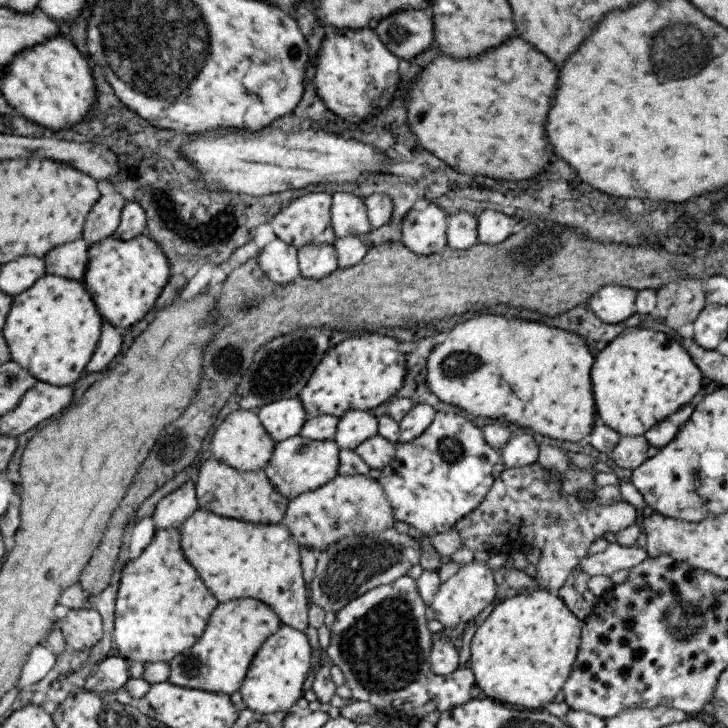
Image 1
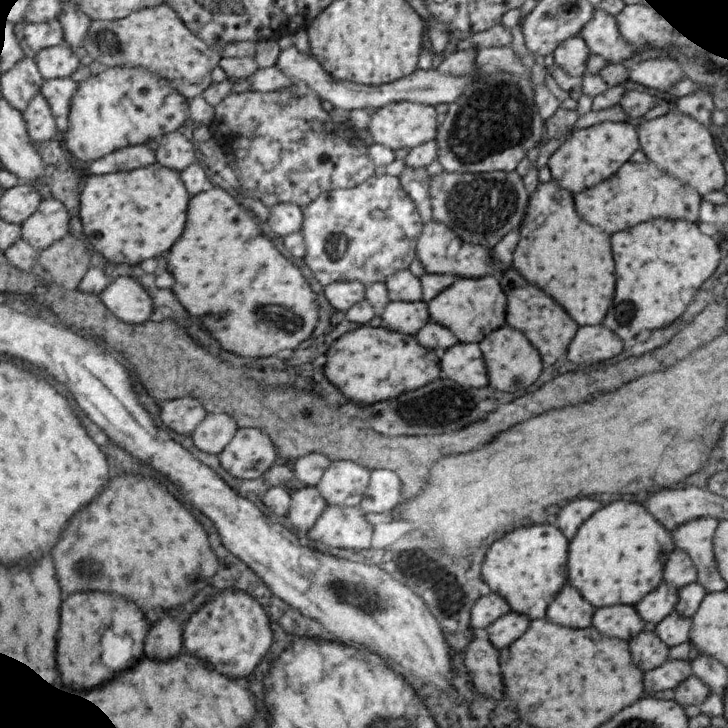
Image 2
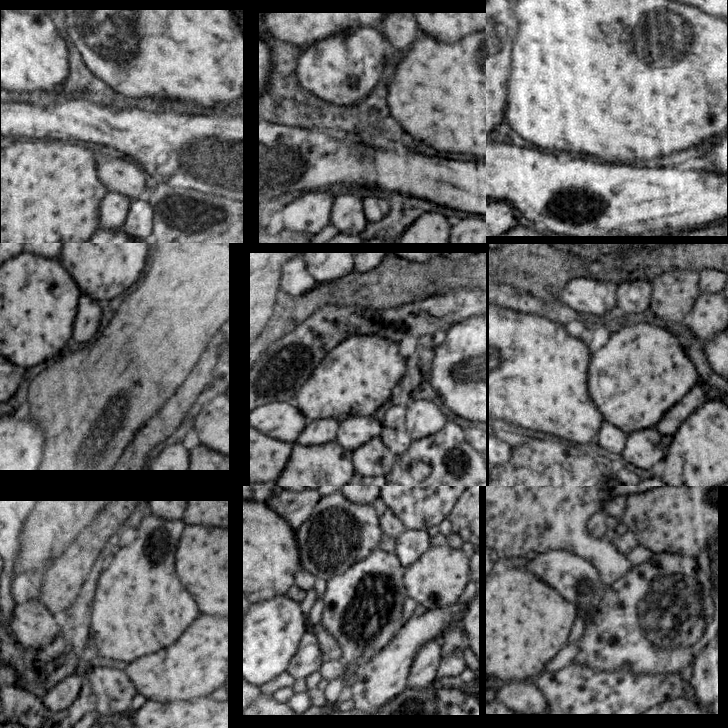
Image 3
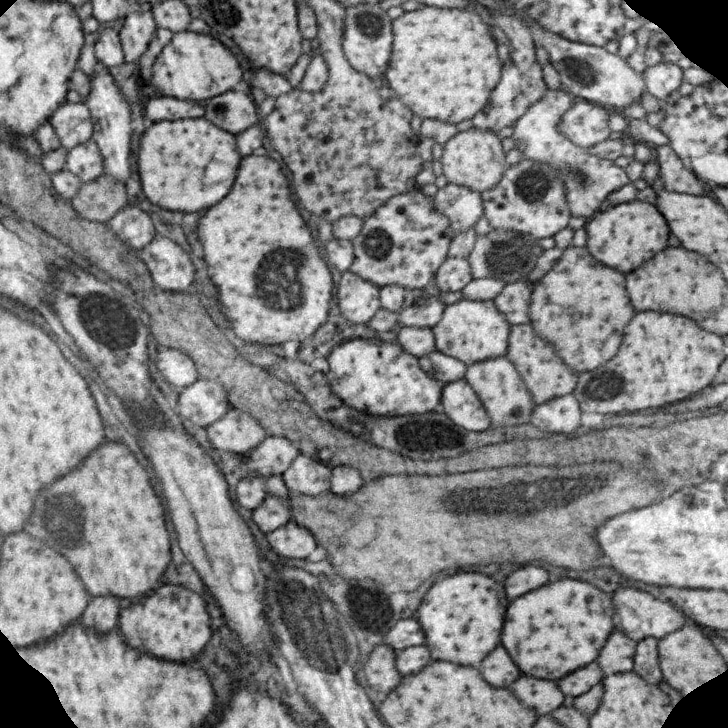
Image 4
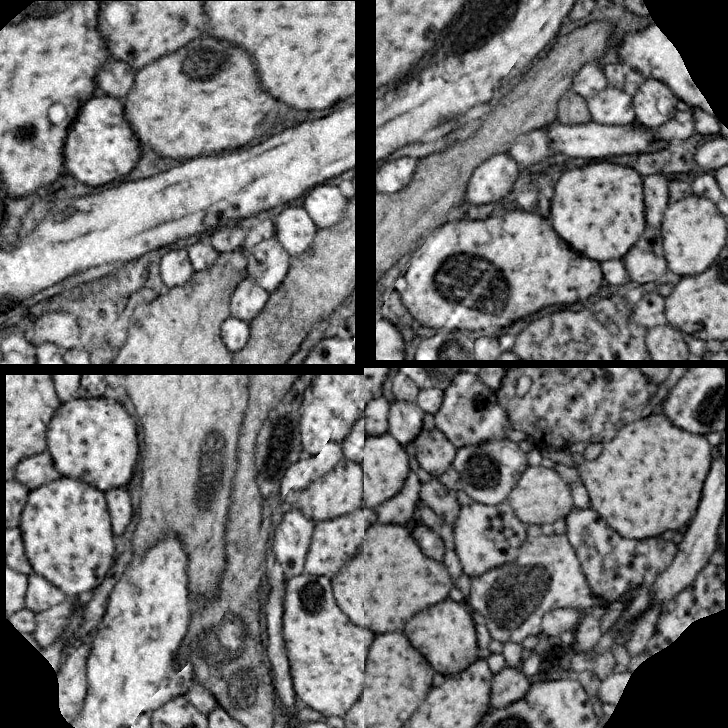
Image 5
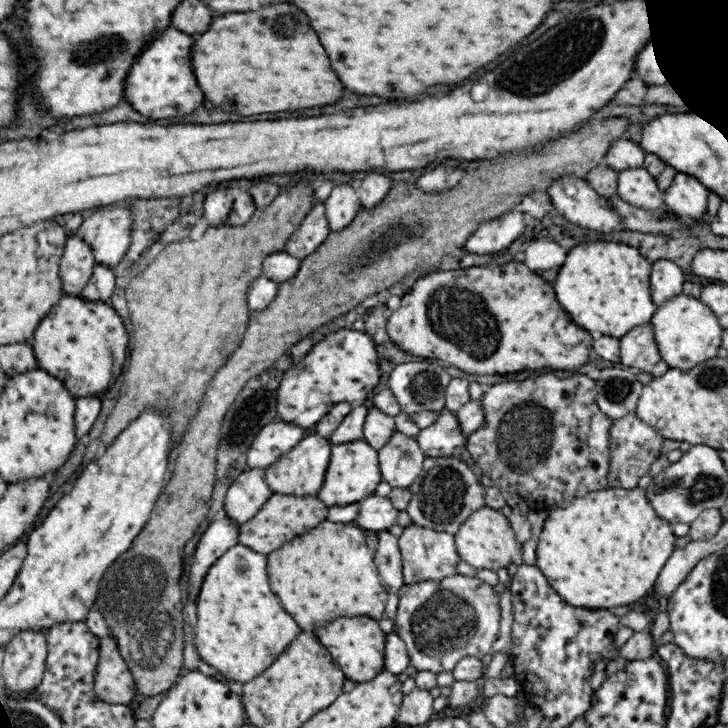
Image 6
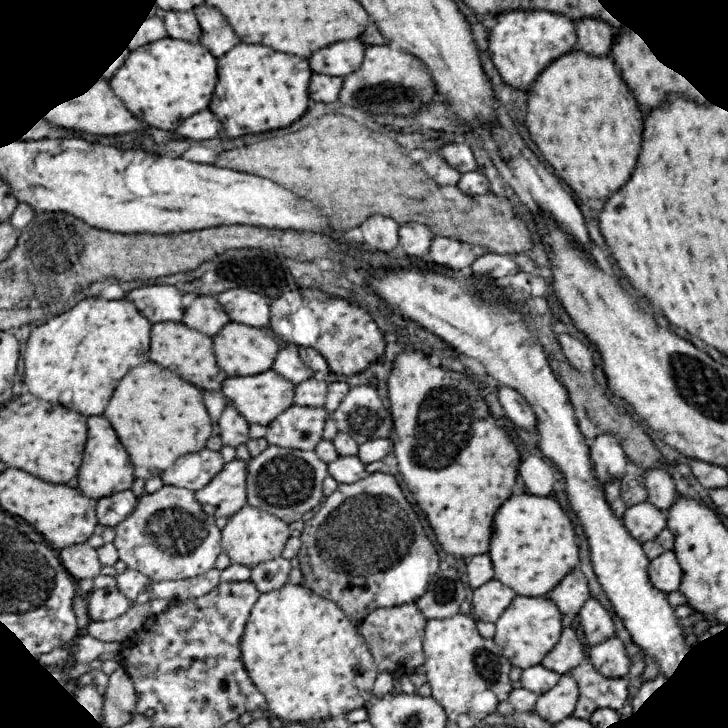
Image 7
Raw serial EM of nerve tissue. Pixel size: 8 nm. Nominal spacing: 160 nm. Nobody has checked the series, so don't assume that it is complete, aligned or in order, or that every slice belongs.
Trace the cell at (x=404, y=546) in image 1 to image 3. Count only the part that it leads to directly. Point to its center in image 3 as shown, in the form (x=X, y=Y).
(x=339, y=534)

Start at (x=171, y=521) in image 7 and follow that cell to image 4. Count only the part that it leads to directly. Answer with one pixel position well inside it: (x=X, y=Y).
(x=589, y=180)

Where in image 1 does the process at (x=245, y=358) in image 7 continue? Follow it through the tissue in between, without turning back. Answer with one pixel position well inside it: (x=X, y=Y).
(x=239, y=441)

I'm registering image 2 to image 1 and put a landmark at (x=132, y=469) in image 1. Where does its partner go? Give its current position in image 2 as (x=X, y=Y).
(x=617, y=391)

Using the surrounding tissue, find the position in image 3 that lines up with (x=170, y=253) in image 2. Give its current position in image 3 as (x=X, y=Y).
(x=590, y=362)

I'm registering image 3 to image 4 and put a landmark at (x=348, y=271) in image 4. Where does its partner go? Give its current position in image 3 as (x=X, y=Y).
(x=449, y=427)

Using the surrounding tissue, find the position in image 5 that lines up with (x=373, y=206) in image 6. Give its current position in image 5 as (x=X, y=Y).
(x=317, y=217)

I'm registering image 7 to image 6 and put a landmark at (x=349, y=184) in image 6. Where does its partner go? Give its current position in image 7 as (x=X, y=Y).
(x=520, y=273)

